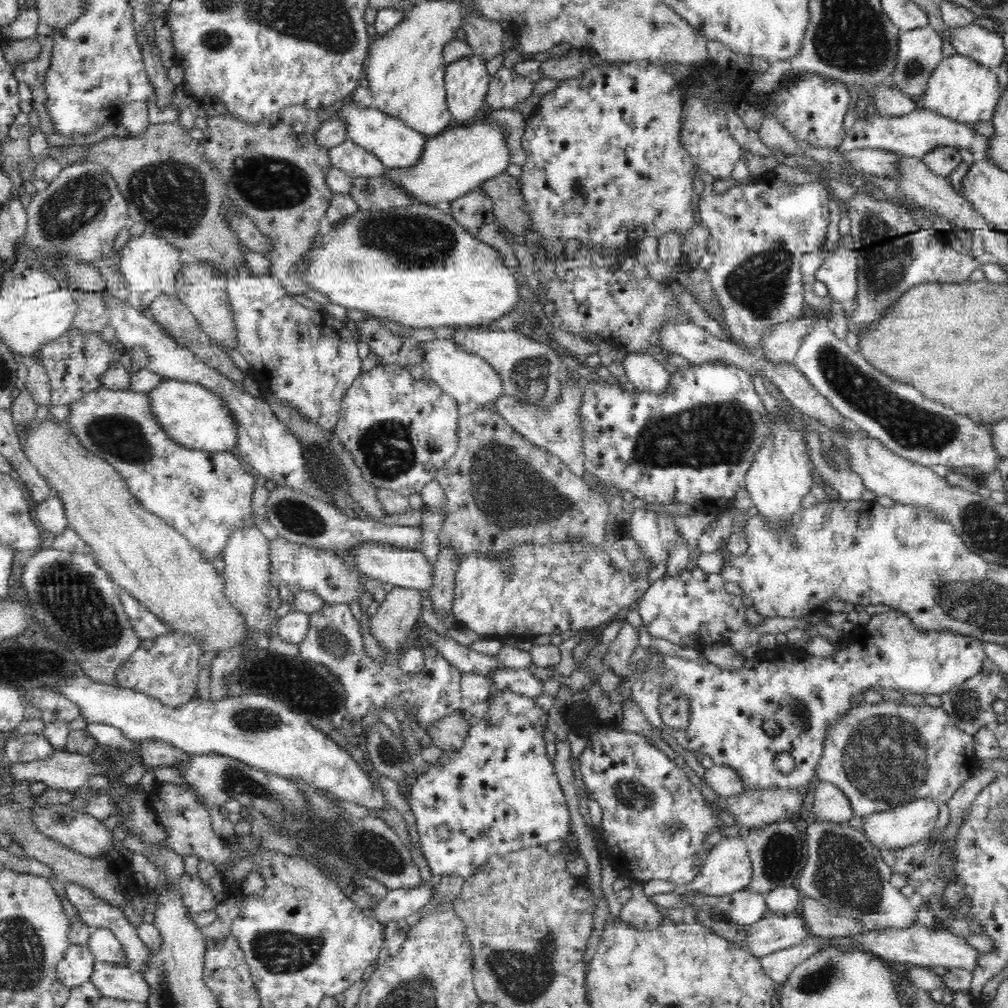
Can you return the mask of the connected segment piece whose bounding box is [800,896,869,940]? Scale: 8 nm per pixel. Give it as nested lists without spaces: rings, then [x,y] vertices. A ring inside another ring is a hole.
[[[806,896],[802,897],[800,912],[806,919],[809,934],[814,936],[836,940],[840,937],[858,937],[869,932],[859,920],[828,914],[828,908]]]

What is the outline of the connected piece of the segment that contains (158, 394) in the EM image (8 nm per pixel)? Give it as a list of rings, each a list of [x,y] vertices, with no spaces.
[[[166,379],[150,392],[150,397],[159,423],[174,441],[192,450],[207,450],[213,454],[238,448],[237,416],[218,391],[198,382]]]

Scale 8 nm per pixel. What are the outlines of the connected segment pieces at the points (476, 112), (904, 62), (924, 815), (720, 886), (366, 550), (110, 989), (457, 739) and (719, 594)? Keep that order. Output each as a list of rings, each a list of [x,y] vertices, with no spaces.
[[[478,54],[452,62],[446,68],[446,100],[453,125],[476,123],[487,112],[490,74]]]
[[[932,26],[900,30],[898,38],[898,66],[891,81],[905,95],[916,98],[944,60],[945,40]]]
[[[924,797],[892,810],[870,814],[865,818],[866,836],[876,848],[904,847],[925,840],[938,822],[938,810],[940,810],[938,806],[940,806],[938,799]]]
[[[734,833],[726,834],[710,850],[702,870],[700,870],[695,880],[683,886],[683,888],[685,891],[698,892],[698,894],[706,894],[710,897],[724,897],[747,890],[752,883],[752,876],[754,876],[753,863],[745,841]]]
[[[364,542],[353,548],[357,549],[357,552],[354,552],[354,560],[358,570],[368,578],[380,580],[382,583],[390,582],[399,587],[432,590],[432,586],[434,586],[434,564],[426,557],[424,551],[398,549],[378,542]]]
[[[97,961],[91,979],[110,998],[140,1002],[142,1005],[152,998],[152,989],[144,973],[129,964],[120,966]]]
[[[458,710],[452,717],[442,718],[441,721],[438,721],[434,729],[428,730],[428,736],[430,736],[432,744],[442,750],[456,751],[464,746],[469,728],[469,724],[461,715],[461,710]]]
[[[702,568],[681,570],[665,575],[650,585],[638,604],[643,625],[653,638],[669,640],[685,648],[701,651],[714,642],[725,642],[736,632],[746,617],[742,597],[728,592],[722,573],[704,572]]]

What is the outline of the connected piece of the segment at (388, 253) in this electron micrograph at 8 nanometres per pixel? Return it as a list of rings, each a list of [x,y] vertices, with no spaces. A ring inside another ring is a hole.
[[[430,204],[356,212],[340,226],[328,230],[328,234],[320,234],[308,255],[304,281],[308,281],[312,290],[328,296],[330,302],[346,310],[359,310],[410,328],[490,324],[522,302],[514,270],[507,265],[501,252],[476,238],[449,212]]]

